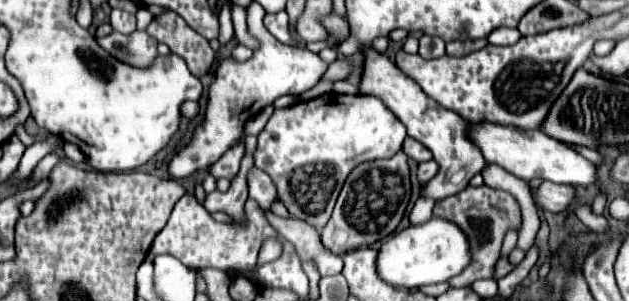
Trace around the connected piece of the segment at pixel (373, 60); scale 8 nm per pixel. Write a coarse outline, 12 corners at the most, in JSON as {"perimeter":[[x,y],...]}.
{"perimeter":[[361,46],[359,94],[377,96],[431,150],[443,200],[487,166],[459,114],[385,54]]}

